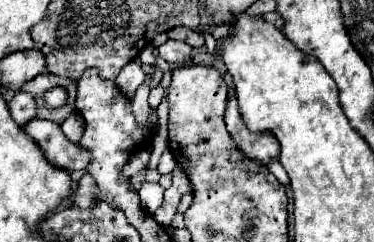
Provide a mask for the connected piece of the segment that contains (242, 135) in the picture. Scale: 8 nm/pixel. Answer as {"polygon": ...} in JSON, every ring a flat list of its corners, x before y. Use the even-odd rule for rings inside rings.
{"polygon":[[230,89,230,101,228,101,228,109,226,109,226,129,246,159,256,161,260,165,268,165,270,161,280,157,280,145,270,133,258,133,258,135,248,133,248,129,240,117,234,89]]}

